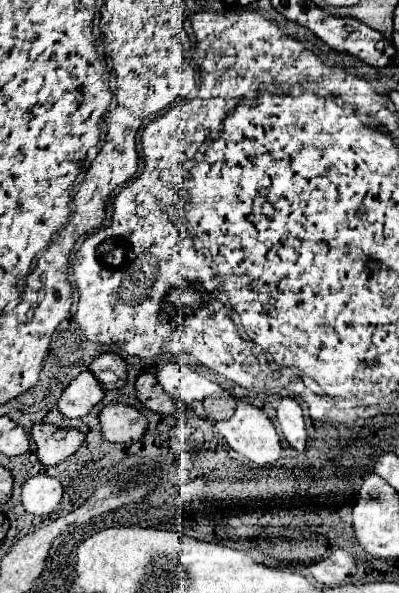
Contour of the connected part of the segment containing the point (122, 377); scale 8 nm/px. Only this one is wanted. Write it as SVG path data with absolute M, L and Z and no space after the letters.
M102 353L102 355L98 355L98 357L88 365L88 371L94 373L96 377L98 377L98 373L104 371L104 369L112 371L112 373L118 377L118 383L114 383L114 387L120 387L120 385L126 381L126 363L124 363L124 359L122 359L120 355L116 355L116 353Z

